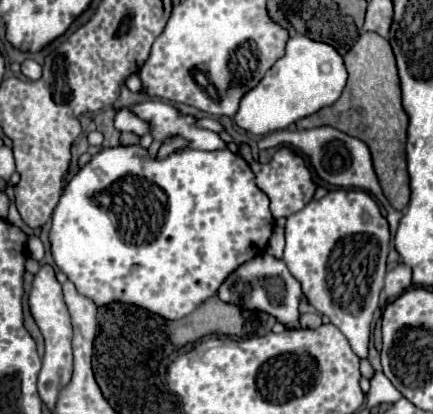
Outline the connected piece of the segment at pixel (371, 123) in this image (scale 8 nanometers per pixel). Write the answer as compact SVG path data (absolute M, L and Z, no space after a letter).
M364 32L352 50L346 52L344 64L348 70L348 84L342 96L328 108L322 108L318 114L310 114L296 122L298 130L314 128L314 126L332 126L344 134L360 138L368 144L372 152L372 162L384 190L384 196L396 210L404 210L410 200L408 186L408 170L406 170L406 128L408 114L402 108L400 98L400 78L396 70L396 58L392 54L392 46L380 34Z

